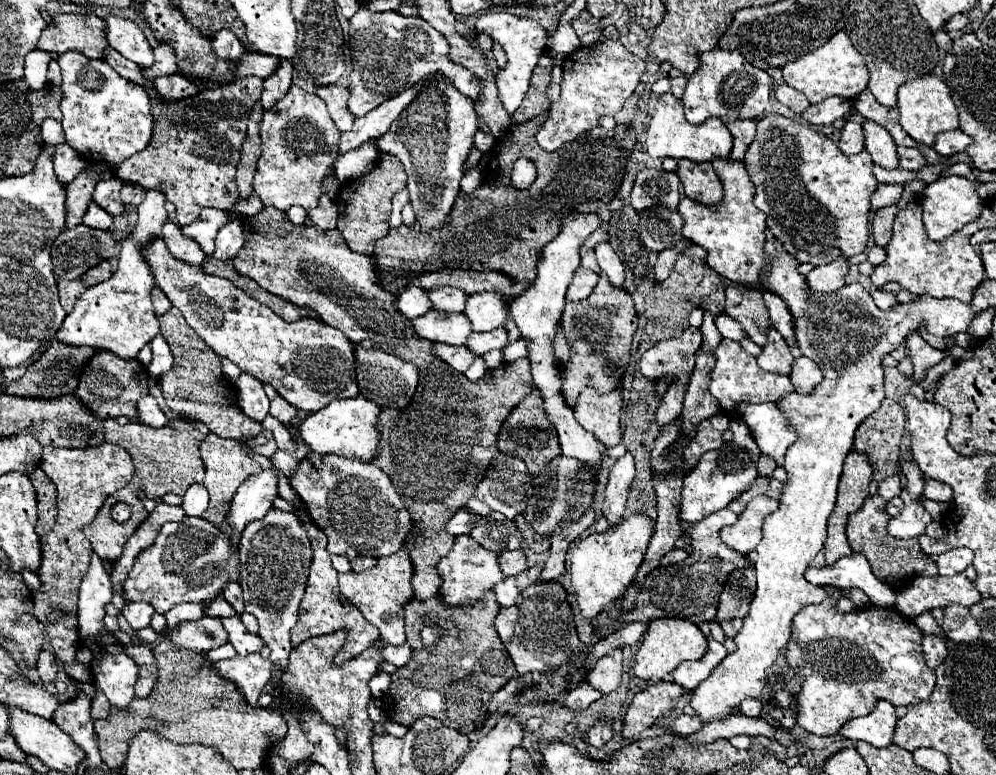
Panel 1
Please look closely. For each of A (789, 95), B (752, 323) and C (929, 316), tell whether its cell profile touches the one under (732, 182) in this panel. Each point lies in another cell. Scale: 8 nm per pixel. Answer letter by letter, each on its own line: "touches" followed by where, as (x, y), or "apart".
A: apart
B: touches (755, 287)
C: touches (766, 266)

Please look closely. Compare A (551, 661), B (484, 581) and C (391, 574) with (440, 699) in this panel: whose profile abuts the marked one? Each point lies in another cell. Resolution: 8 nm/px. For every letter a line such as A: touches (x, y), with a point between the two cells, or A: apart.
A: touches (502, 643)
B: touches (462, 604)
C: touches (404, 618)

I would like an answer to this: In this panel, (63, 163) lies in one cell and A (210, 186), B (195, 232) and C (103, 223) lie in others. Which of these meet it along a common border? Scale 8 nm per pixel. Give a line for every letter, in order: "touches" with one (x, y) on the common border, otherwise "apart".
A: apart
B: apart
C: apart

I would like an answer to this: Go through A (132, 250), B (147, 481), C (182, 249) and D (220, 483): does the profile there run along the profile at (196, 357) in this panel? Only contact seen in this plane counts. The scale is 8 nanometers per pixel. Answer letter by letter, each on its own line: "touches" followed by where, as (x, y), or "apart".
A: touches (158, 324)
B: touches (202, 423)
C: apart
D: touches (224, 437)

